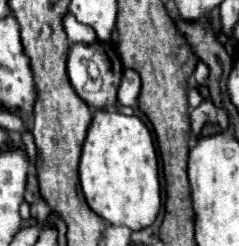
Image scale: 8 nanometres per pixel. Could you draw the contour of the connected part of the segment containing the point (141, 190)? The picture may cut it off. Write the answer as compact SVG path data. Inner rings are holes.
M95 110L83 144L79 178L89 208L113 226L143 230L151 226L159 214L159 160L151 132L137 116Z

